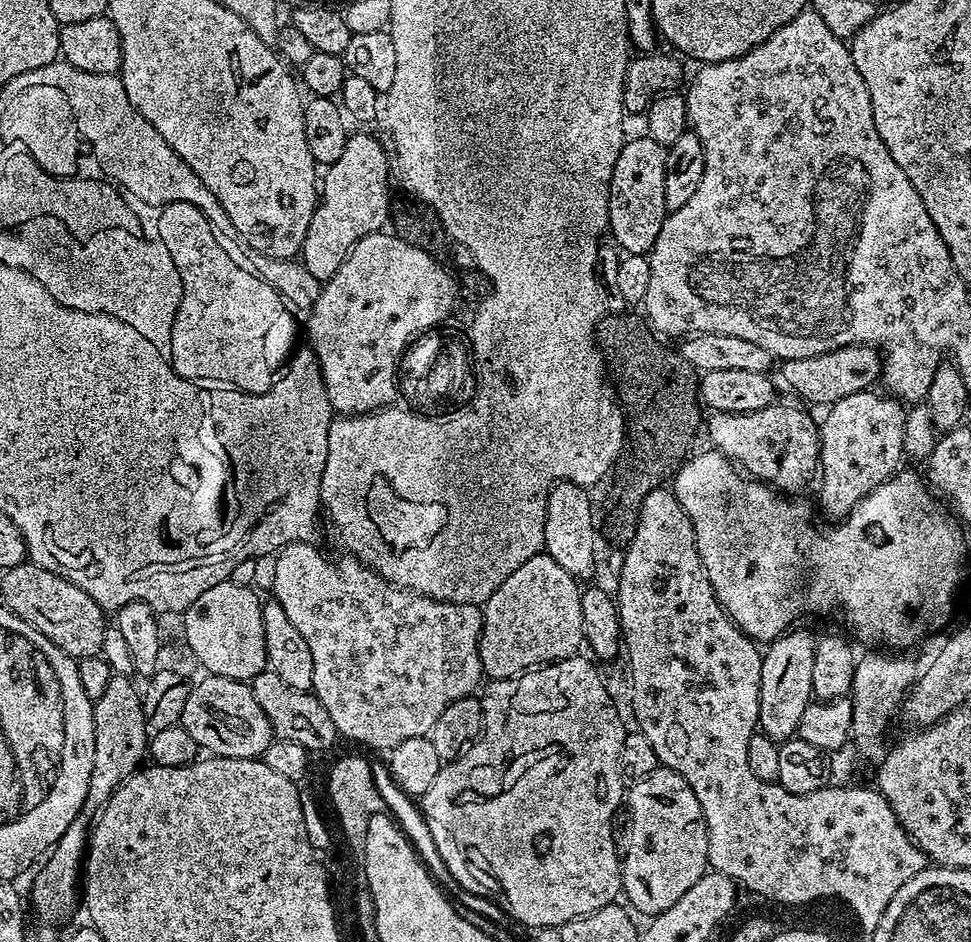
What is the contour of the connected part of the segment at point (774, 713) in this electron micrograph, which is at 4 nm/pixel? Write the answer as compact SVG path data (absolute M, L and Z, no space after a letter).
M793 627L791 630L771 641L763 649L760 661L762 662L762 682L758 690L758 702L760 703L759 731L765 732L772 740L783 742L793 739L798 730L798 724L802 722L802 714L806 714L806 706L813 703L812 687L814 686L814 650L817 637L811 636L804 628Z

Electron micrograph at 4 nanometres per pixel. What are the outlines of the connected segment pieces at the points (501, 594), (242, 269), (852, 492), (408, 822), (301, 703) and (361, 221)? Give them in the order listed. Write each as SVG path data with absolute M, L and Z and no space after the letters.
M541 550L536 555L526 558L526 562L522 562L522 566L518 566L518 570L514 570L514 574L510 574L510 578L506 578L506 582L502 582L502 586L498 586L498 590L494 590L490 594L490 598L484 601L482 605L484 621L482 622L482 630L480 631L480 666L483 675L488 680L508 680L512 676L518 676L520 673L533 668L538 668L546 664L556 664L559 660L565 660L566 658L577 655L585 643L585 638L582 634L581 591L582 588L578 581L570 574L566 574L566 570L562 570L562 566L558 566L558 562L554 562L554 558L550 558L547 552Z
M174 202L173 204L165 204L159 209L160 217L156 220L155 235L162 242L162 246L166 246L166 250L170 254L170 258L174 260L174 266L180 275L182 284L183 296L180 298L180 305L176 310L176 317L172 322L172 333L168 338L168 355L172 362L172 369L178 375L187 380L197 382L215 382L220 386L227 386L241 392L266 392L272 387L274 379L273 369L269 368L266 358L262 354L262 346L266 338L266 330L270 330L270 326L279 316L282 315L282 297L279 292L274 290L274 286L270 286L261 276L257 276L251 268L245 266L239 259L236 260L223 248L221 237L218 235L215 228L202 214L202 210L198 210L198 206L190 206L190 202Z
M869 390L834 402L818 424L820 508L828 522L845 520L854 506L901 467L906 408L897 397Z
M373 759L371 765L373 779L375 780L378 792L382 794L385 809L393 816L393 819L399 824L401 831L408 837L408 840L411 841L412 847L416 849L420 860L423 861L425 868L431 873L433 880L443 886L445 891L451 897L454 897L458 904L460 902L466 908L464 910L467 913L471 915L476 914L492 924L505 923L506 917L499 905L493 903L492 900L486 899L484 896L474 895L473 892L464 890L459 882L453 878L453 875L450 874L449 868L442 860L442 856L438 854L437 844L434 842L433 835L430 834L430 828L426 826L423 813L415 804L415 801L411 797L408 797L406 793L393 782L393 778L389 774L387 763L383 759Z
M271 670L259 672L250 682L250 687L258 706L262 706L262 714L266 714L270 722L275 739L296 742L312 754L330 747L338 740L334 722L330 722L330 714L326 714L326 706L322 706L320 699L312 692L286 686L286 682L282 682L282 678L278 678L278 674Z
M356 130L349 135L346 148L338 157L338 162L327 165L328 177L323 177L322 191L318 196L318 203L309 225L306 226L305 238L300 247L299 259L321 282L330 279L342 266L348 256L348 251L366 234L381 231L390 220L390 199L388 200L388 168L390 172L390 156L384 148L368 133L368 130Z

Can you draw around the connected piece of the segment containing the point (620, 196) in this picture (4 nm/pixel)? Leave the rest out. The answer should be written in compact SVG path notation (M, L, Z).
M647 134L636 136L633 140L632 137L625 139L610 178L607 231L612 232L613 238L617 240L615 243L625 253L628 251L632 256L643 257L652 251L667 212L666 148Z

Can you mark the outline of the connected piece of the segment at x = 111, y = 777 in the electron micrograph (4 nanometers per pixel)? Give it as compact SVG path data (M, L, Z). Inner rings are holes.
M113 675L106 690L102 690L102 698L94 702L94 762L90 770L90 786L84 799L85 813L99 813L114 795L117 786L137 771L145 759L150 729L143 718L141 693L130 681L128 676Z

